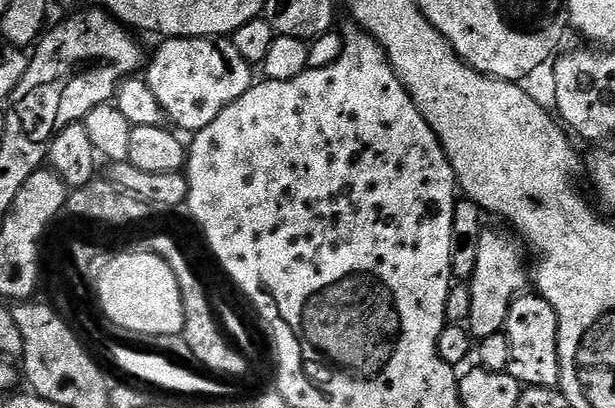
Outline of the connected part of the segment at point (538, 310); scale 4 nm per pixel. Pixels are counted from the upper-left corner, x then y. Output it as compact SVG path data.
M528 291L512 302L508 312L506 332L510 339L512 362L508 374L520 381L521 386L537 385L543 389L555 389L560 383L558 359L558 315L546 299Z

